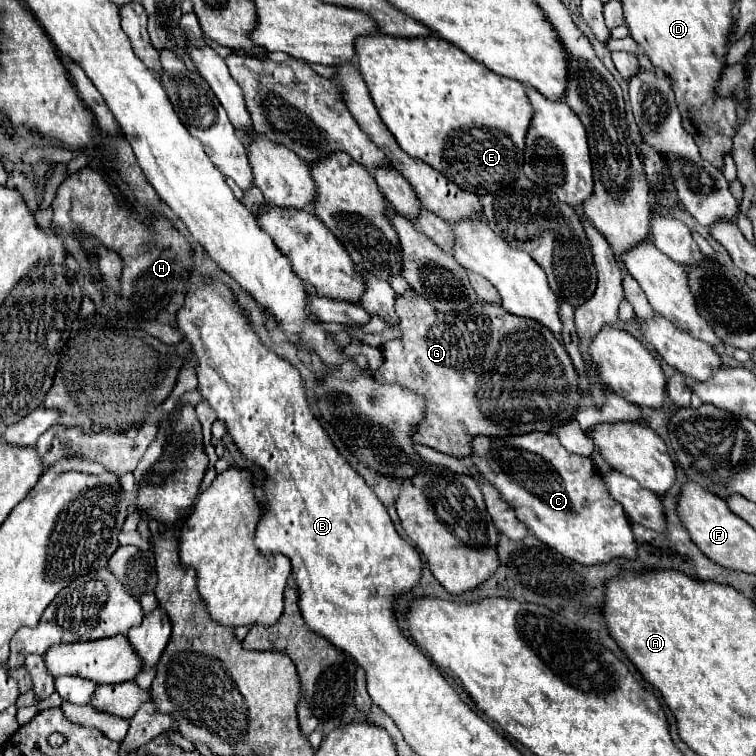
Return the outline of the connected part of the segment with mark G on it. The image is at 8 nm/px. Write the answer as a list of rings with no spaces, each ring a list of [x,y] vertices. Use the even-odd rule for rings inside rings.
[[[407,295],[407,297],[397,297],[395,301],[395,311],[399,313],[399,329],[403,331],[403,339],[399,341],[389,341],[385,345],[381,345],[381,353],[383,353],[383,367],[375,373],[377,381],[387,381],[387,383],[399,383],[399,385],[407,385],[413,391],[419,391],[425,401],[427,401],[427,421],[423,421],[423,425],[419,427],[419,435],[415,435],[415,441],[427,447],[433,447],[445,455],[451,457],[469,457],[473,453],[473,439],[479,435],[487,435],[487,437],[509,437],[509,435],[525,435],[525,433],[533,433],[533,431],[543,431],[543,433],[555,433],[557,427],[565,425],[567,421],[571,421],[577,415],[579,409],[579,375],[575,371],[573,361],[569,359],[565,347],[561,341],[557,341],[557,337],[549,331],[543,329],[543,325],[539,325],[535,319],[527,319],[527,317],[517,317],[507,313],[501,305],[491,305],[485,301],[479,301],[479,305],[471,305],[471,309],[459,311],[459,313],[441,313],[437,309],[433,309],[429,305],[427,299],[415,295]]]

